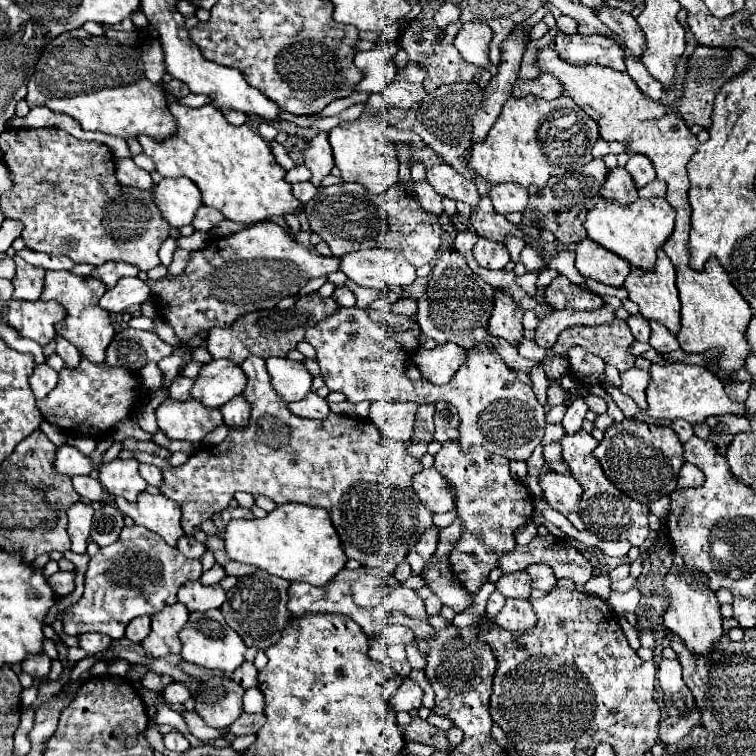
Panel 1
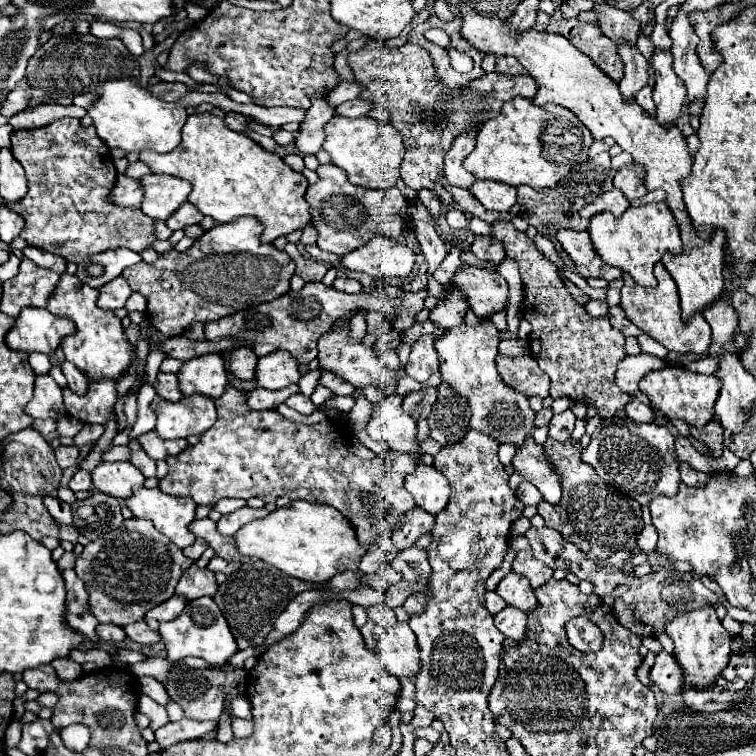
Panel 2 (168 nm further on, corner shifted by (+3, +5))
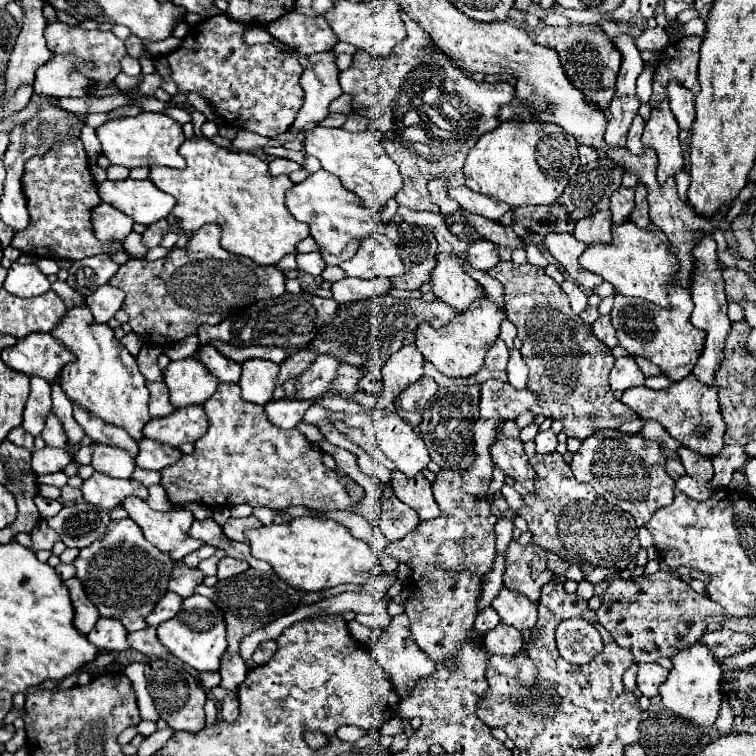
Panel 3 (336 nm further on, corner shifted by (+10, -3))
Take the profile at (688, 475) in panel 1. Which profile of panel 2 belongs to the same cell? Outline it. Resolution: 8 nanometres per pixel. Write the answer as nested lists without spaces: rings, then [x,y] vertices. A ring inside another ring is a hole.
[[[681,463],[681,481],[685,485],[703,485],[707,483],[707,473],[701,473],[701,471],[695,471],[693,467],[687,467],[687,463]]]

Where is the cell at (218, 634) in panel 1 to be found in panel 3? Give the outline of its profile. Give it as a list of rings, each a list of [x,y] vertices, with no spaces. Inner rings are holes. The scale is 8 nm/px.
[[[200,595],[186,597],[178,615],[158,625],[157,637],[165,647],[170,649],[174,657],[182,659],[196,671],[218,671],[220,657],[226,653],[228,647],[224,613],[212,603],[212,599]]]

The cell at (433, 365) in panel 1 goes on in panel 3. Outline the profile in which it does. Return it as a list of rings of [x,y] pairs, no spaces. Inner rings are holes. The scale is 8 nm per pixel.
[[[414,345],[402,347],[398,353],[394,353],[386,365],[382,367],[382,377],[384,377],[384,391],[378,401],[380,409],[392,409],[392,403],[400,395],[408,383],[416,383],[420,375],[424,373],[424,357]]]

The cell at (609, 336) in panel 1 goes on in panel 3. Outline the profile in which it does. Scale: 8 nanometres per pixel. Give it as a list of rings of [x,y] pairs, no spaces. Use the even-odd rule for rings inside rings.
[[[500,261],[494,269],[488,271],[488,275],[492,275],[504,285],[504,305],[508,321],[512,321],[518,327],[518,337],[524,343],[520,353],[530,371],[528,389],[538,397],[534,411],[542,413],[546,419],[562,419],[564,421],[562,433],[566,433],[566,437],[576,437],[580,441],[598,429],[618,429],[626,421],[626,417],[636,419],[632,409],[624,407],[624,403],[620,403],[610,389],[608,375],[614,365],[610,349],[600,339],[594,337],[592,327],[588,323],[584,323],[576,313],[572,313],[568,297],[564,295],[560,285],[544,273],[544,269],[534,267],[530,263],[514,265],[512,261],[508,263]]]

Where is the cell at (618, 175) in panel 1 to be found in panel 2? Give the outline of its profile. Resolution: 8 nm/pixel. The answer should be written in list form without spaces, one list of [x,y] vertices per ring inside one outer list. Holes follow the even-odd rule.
[[[613,187],[611,191],[607,191],[607,193],[599,195],[593,203],[585,205],[583,209],[579,209],[579,215],[589,219],[589,217],[593,217],[595,213],[611,211],[615,217],[619,217],[627,207],[629,207],[629,199],[627,199],[627,197],[625,197],[617,187]]]

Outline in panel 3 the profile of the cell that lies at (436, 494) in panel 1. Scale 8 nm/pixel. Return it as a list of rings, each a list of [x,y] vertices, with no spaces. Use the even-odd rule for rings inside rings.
[[[394,471],[392,473],[392,489],[394,489],[394,495],[402,503],[406,503],[410,509],[414,509],[418,513],[420,521],[434,519],[436,515],[440,515],[438,505],[432,495],[432,487],[422,475],[408,479],[406,475],[400,475],[400,471]]]

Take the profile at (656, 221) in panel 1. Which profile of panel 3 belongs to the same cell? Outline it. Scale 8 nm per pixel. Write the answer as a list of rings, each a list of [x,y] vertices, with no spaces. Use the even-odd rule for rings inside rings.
[[[632,221],[620,223],[612,227],[612,243],[610,245],[596,245],[588,247],[580,255],[580,265],[596,275],[600,275],[604,281],[614,285],[614,291],[624,297],[640,297],[644,301],[650,301],[658,307],[670,309],[668,291],[666,287],[672,283],[672,277],[678,273],[678,259],[670,251],[666,235],[658,227],[640,229]]]

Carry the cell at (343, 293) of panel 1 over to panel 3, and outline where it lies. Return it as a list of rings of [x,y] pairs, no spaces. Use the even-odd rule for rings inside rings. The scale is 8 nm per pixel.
[[[344,277],[342,281],[336,281],[332,285],[332,293],[338,303],[352,303],[368,297],[382,297],[390,289],[392,289],[392,281],[384,277],[376,277],[376,279]]]

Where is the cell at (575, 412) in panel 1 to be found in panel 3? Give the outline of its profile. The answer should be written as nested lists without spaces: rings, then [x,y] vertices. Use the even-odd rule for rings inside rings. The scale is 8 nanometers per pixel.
[[[548,429],[548,431],[538,433],[536,439],[534,439],[534,443],[536,443],[536,453],[540,453],[540,455],[548,455],[548,453],[552,453],[552,451],[556,449],[558,439],[556,439],[556,435]]]

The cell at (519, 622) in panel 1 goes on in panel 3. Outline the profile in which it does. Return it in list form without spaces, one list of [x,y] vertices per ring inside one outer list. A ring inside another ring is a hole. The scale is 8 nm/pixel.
[[[498,625],[484,637],[484,647],[490,655],[516,655],[522,647],[522,633],[508,625]]]

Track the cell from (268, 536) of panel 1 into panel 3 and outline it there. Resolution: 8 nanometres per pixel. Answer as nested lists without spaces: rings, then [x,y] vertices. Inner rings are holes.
[[[296,517],[290,523],[266,525],[248,529],[252,555],[274,567],[280,579],[300,591],[324,591],[342,583],[366,585],[372,577],[382,573],[382,565],[374,549],[348,531],[348,527],[320,517]]]

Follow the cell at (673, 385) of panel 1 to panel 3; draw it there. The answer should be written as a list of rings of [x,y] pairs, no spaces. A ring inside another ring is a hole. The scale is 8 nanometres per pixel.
[[[688,375],[678,383],[672,383],[668,389],[652,391],[648,387],[632,387],[624,391],[622,399],[624,405],[628,405],[638,417],[642,419],[654,419],[662,423],[662,427],[678,439],[684,447],[692,449],[694,453],[712,459],[720,455],[724,447],[724,433],[726,433],[726,421],[720,413],[720,403],[716,391],[702,383],[696,375]]]

